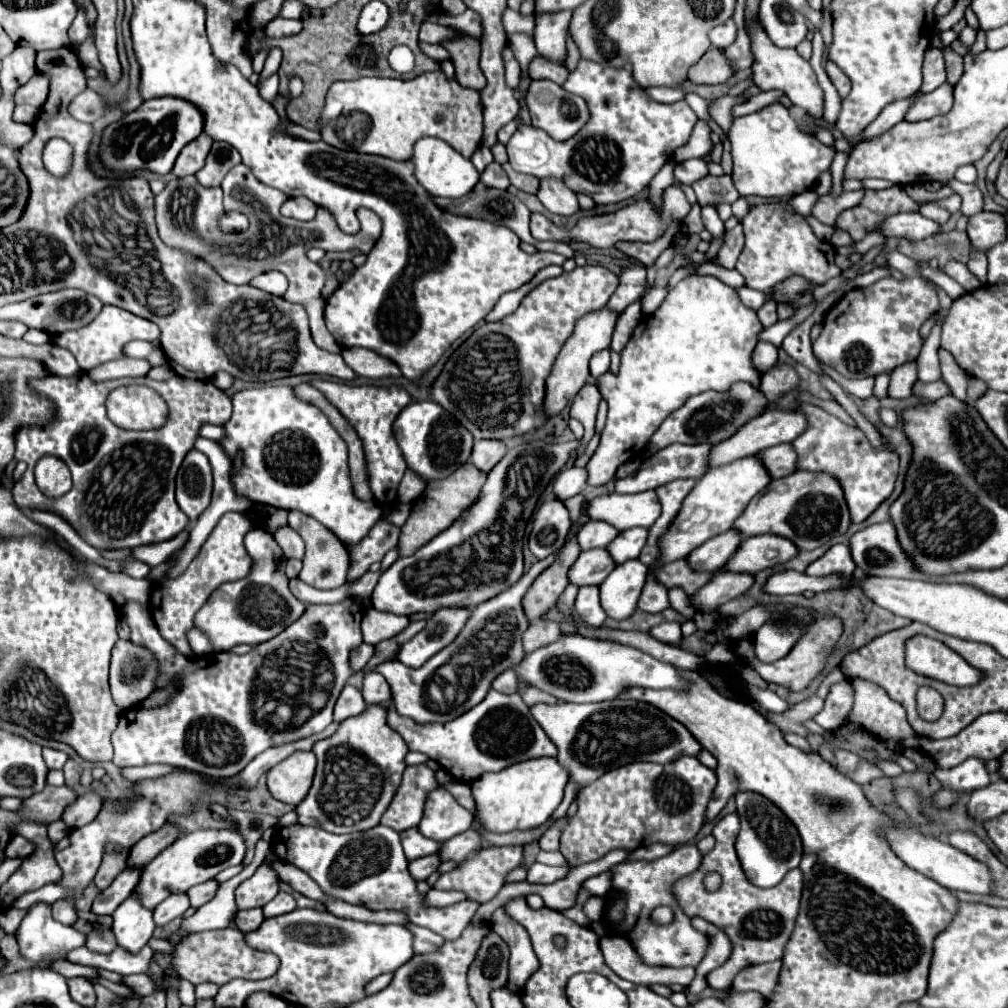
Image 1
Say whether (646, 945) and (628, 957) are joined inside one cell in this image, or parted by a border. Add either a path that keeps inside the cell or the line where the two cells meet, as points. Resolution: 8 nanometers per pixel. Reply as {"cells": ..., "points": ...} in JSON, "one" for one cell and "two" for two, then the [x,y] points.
{"cells":"two","points":[[609,935],[626,937],[627,941],[631,942],[631,945],[639,952],[639,957],[642,957],[642,960],[647,965],[676,968],[695,967]]}

